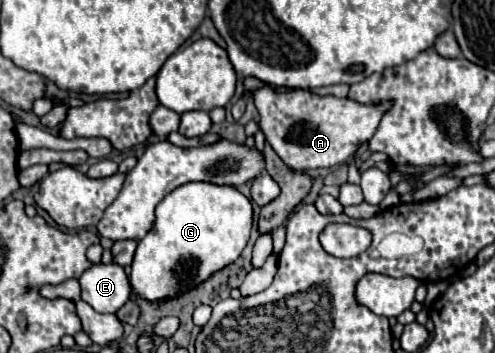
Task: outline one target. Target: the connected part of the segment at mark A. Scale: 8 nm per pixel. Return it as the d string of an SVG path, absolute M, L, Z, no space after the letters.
M269 85L255 89L253 101L261 115L259 125L265 133L265 139L271 143L283 163L291 165L293 171L309 171L317 167L345 163L357 153L359 145L369 143L383 115L393 107L393 101L359 103L349 97L321 97L303 89L291 89L281 93Z

